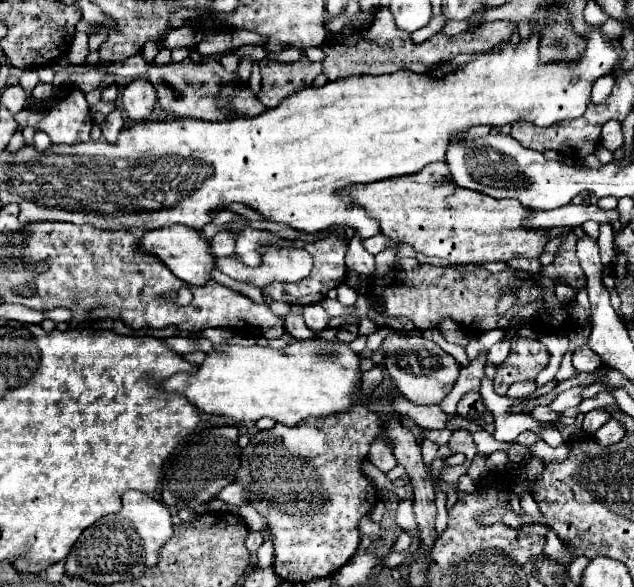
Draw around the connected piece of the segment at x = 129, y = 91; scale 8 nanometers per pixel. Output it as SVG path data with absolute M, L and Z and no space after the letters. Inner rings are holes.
M148 78L132 80L122 92L122 106L130 120L146 120L156 106L156 90Z

